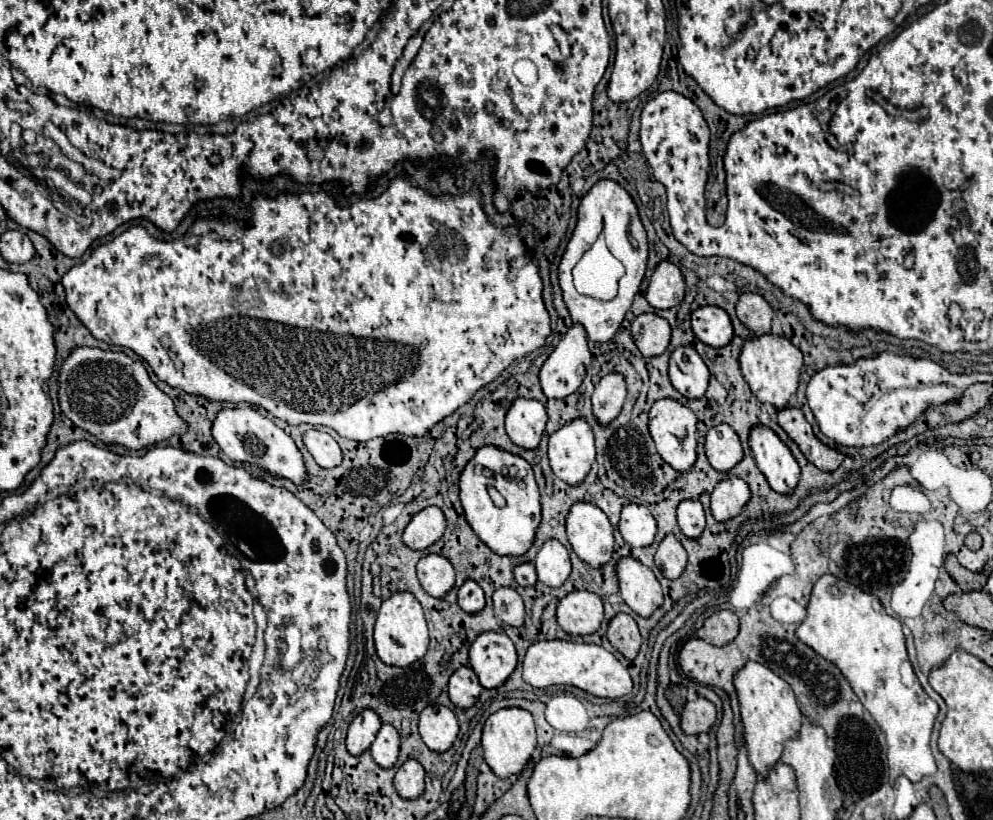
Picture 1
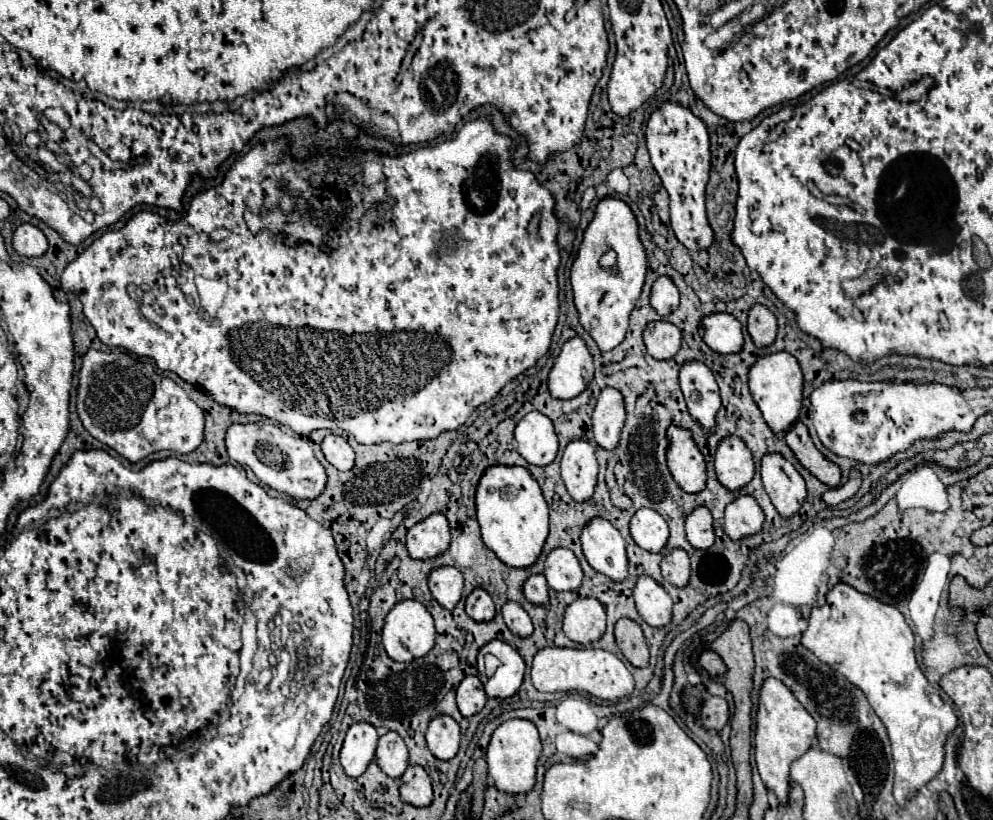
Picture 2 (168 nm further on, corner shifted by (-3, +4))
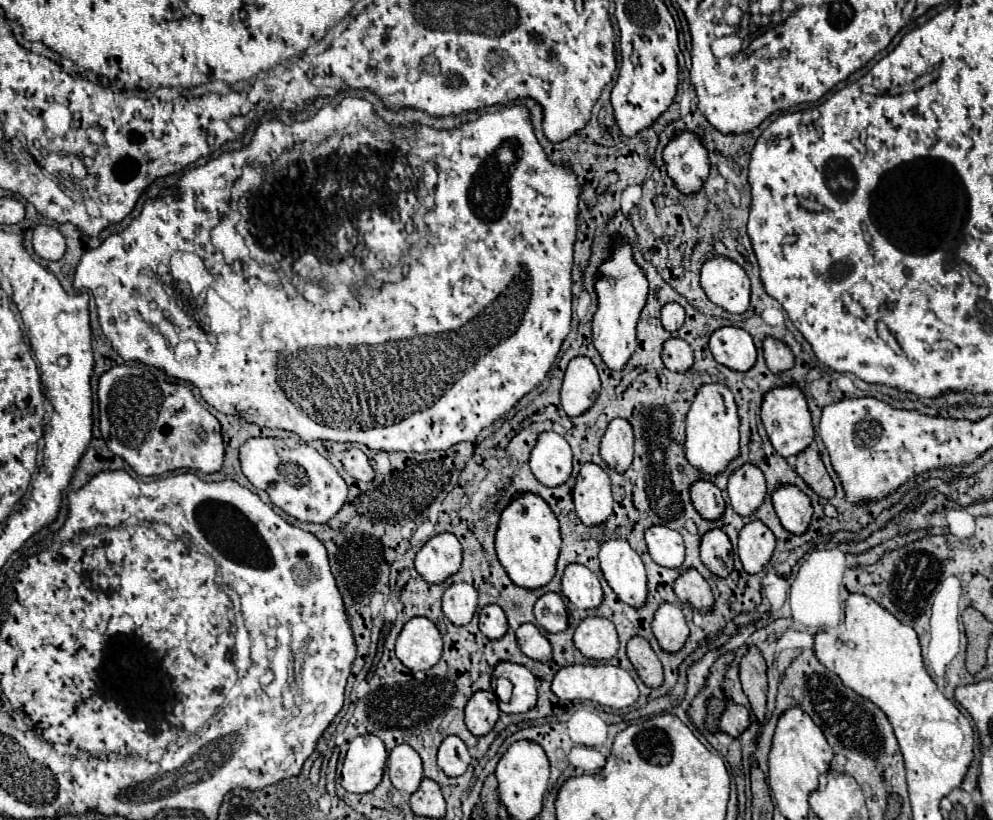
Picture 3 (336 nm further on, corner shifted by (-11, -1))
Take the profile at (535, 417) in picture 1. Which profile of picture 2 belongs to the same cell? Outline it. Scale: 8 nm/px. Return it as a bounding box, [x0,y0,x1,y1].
[514,411,558,467]

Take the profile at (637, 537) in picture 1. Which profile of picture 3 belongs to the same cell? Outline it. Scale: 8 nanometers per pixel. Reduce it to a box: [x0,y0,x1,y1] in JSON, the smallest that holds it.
[646,526,684,568]

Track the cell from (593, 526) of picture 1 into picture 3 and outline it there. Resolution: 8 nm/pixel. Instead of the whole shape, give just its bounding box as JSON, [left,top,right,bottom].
[600,540,648,608]

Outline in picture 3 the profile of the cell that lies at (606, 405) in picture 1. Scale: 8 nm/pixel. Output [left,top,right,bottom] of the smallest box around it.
[600,418,634,474]

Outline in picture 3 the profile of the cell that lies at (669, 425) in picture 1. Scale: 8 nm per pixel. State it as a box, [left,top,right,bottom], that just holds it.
[690,480,726,520]

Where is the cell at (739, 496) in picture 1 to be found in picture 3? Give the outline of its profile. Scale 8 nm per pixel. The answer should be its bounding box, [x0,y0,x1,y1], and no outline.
[738,520,776,574]

